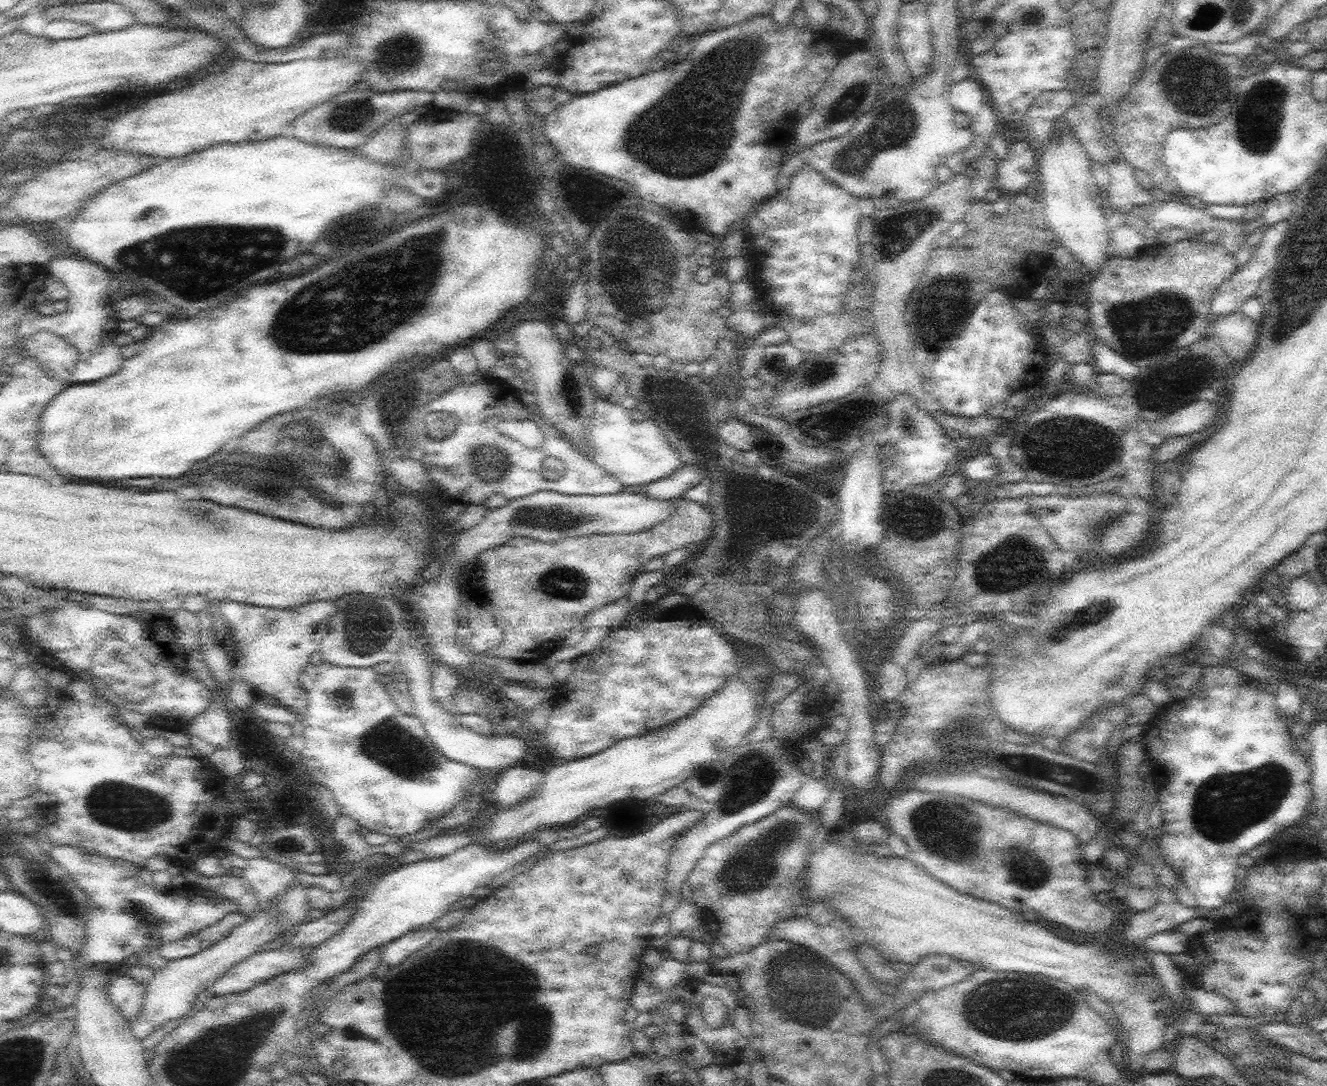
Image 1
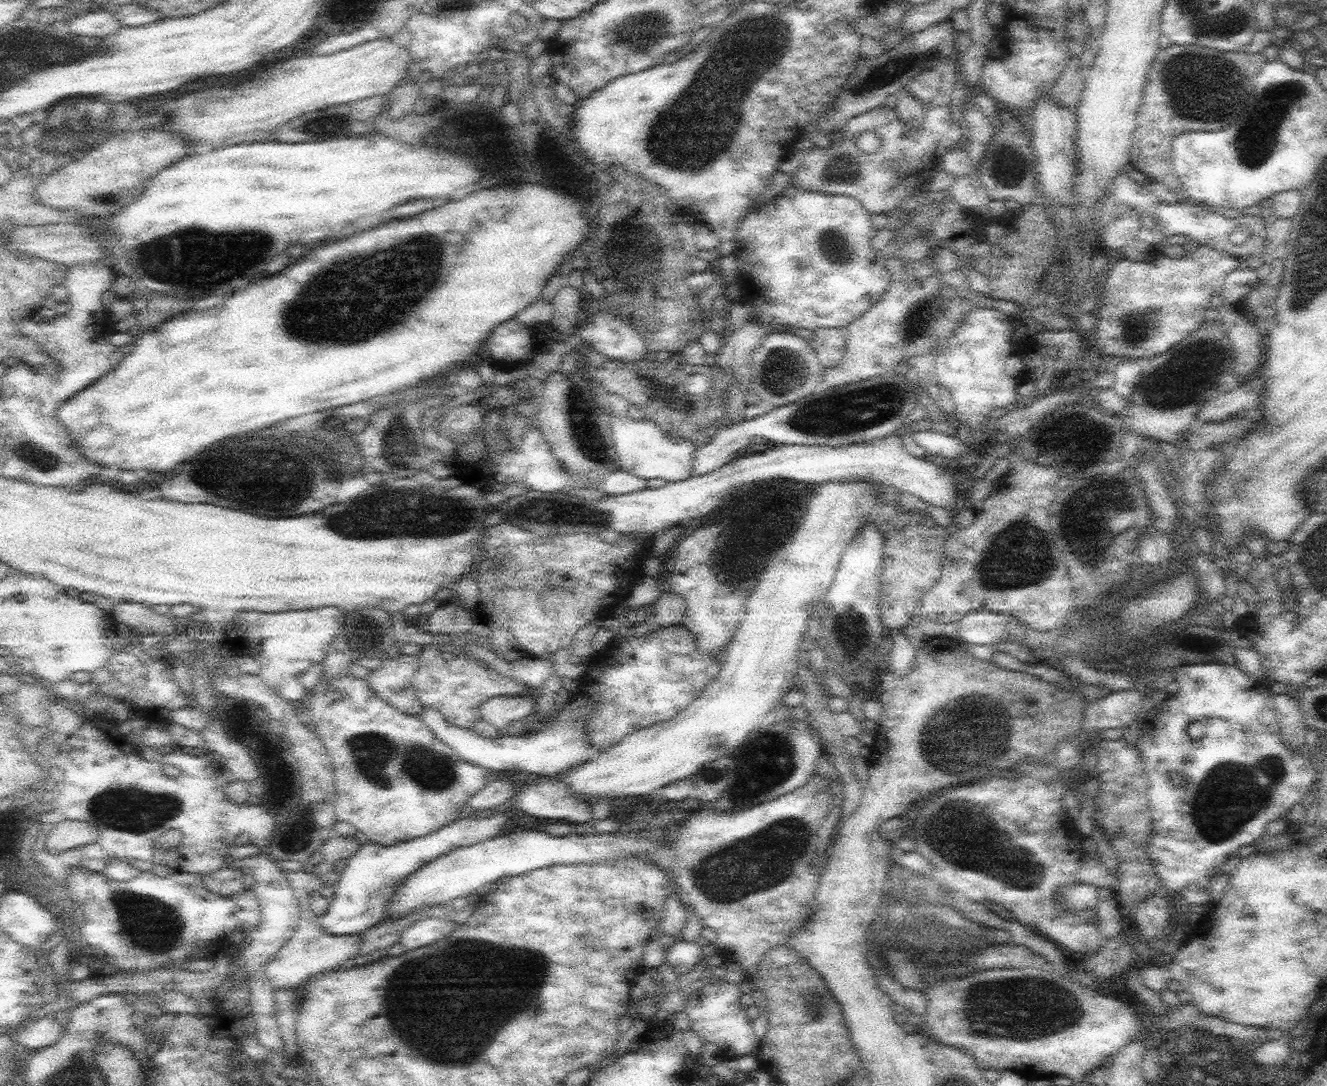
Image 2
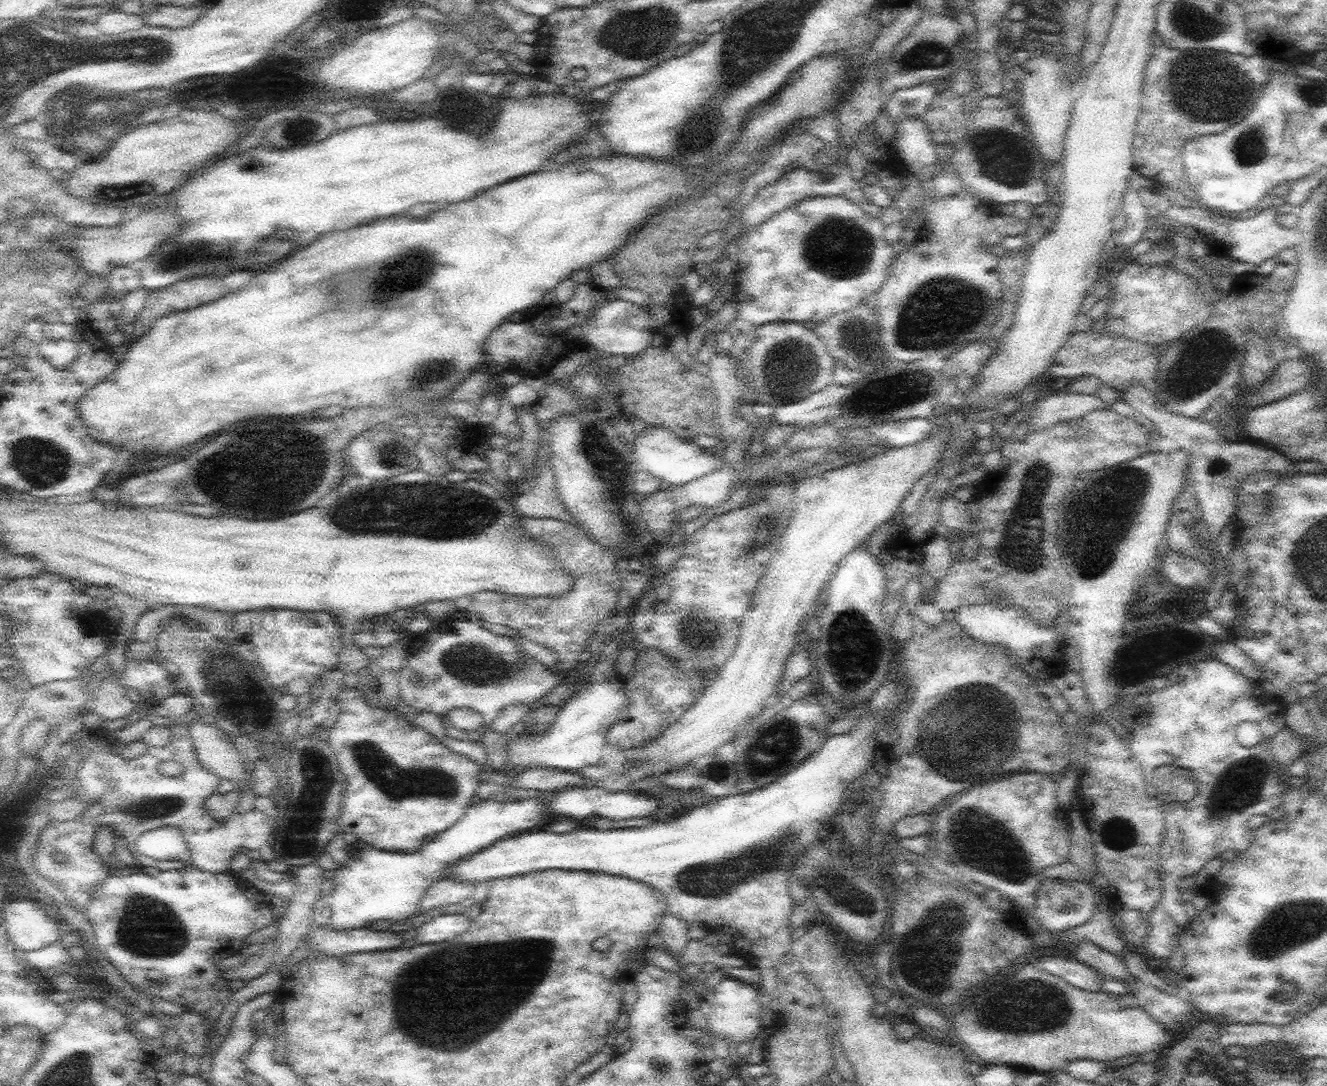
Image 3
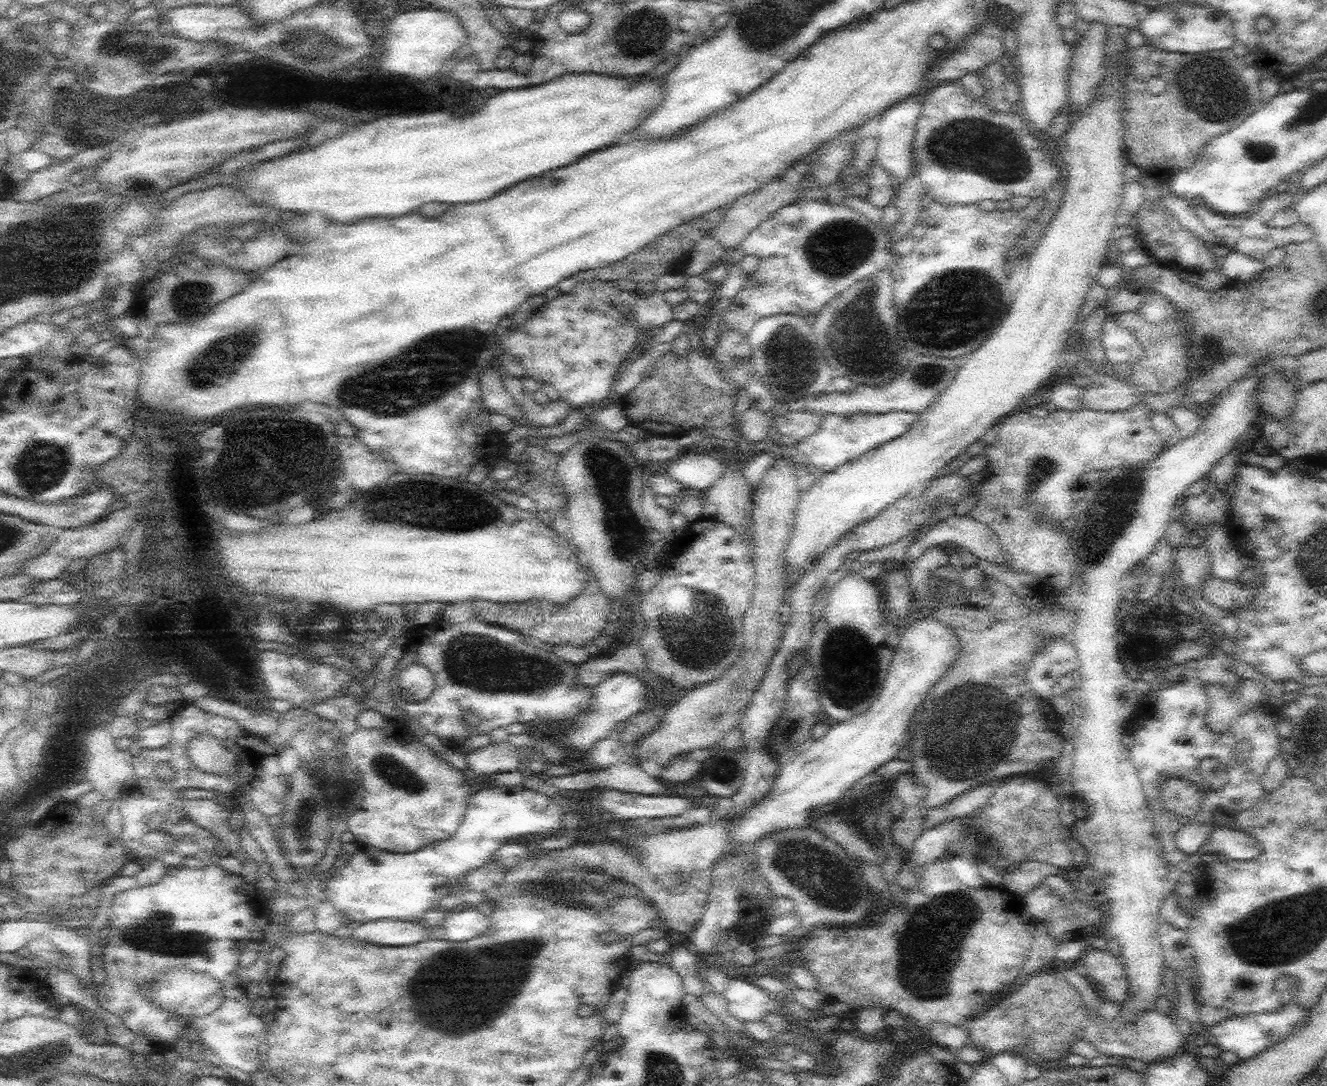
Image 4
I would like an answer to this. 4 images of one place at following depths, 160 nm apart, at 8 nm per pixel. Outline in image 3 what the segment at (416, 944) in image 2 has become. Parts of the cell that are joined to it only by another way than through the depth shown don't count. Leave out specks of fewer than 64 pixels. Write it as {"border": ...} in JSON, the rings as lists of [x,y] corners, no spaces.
{"border":[[[445,914],[430,922],[420,922],[424,926],[414,931],[419,942],[422,944],[436,944],[436,942],[444,942],[444,940],[452,940],[457,936],[462,936],[471,923],[470,916],[466,914]]]}

